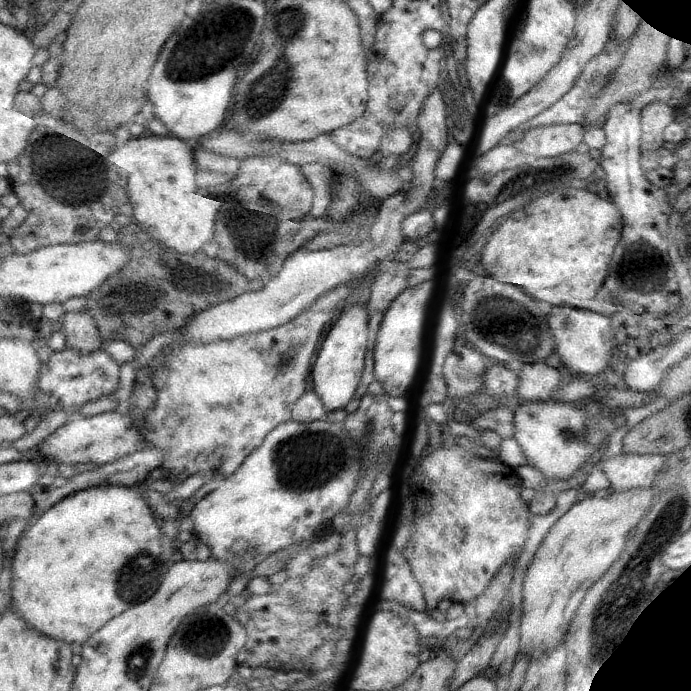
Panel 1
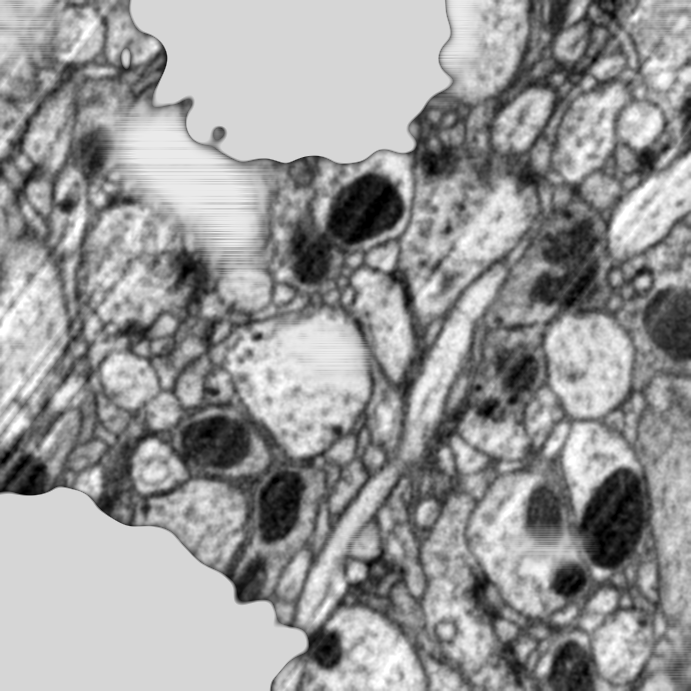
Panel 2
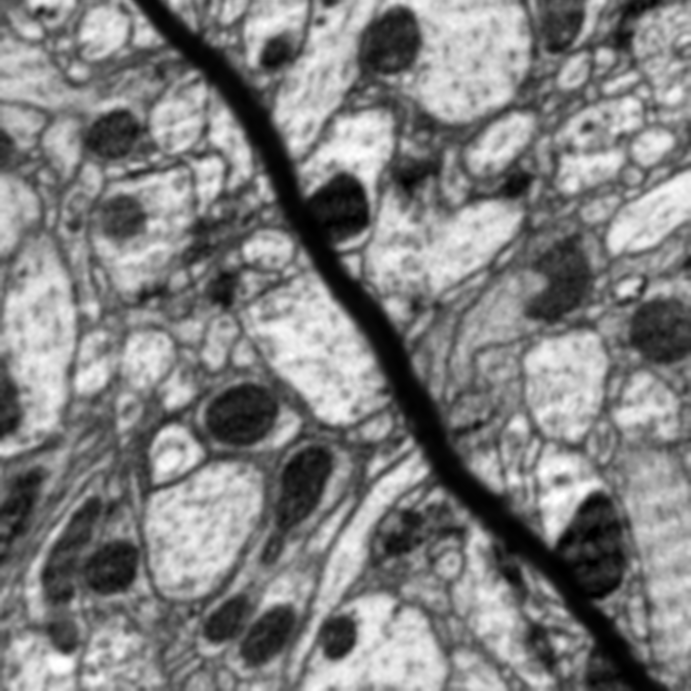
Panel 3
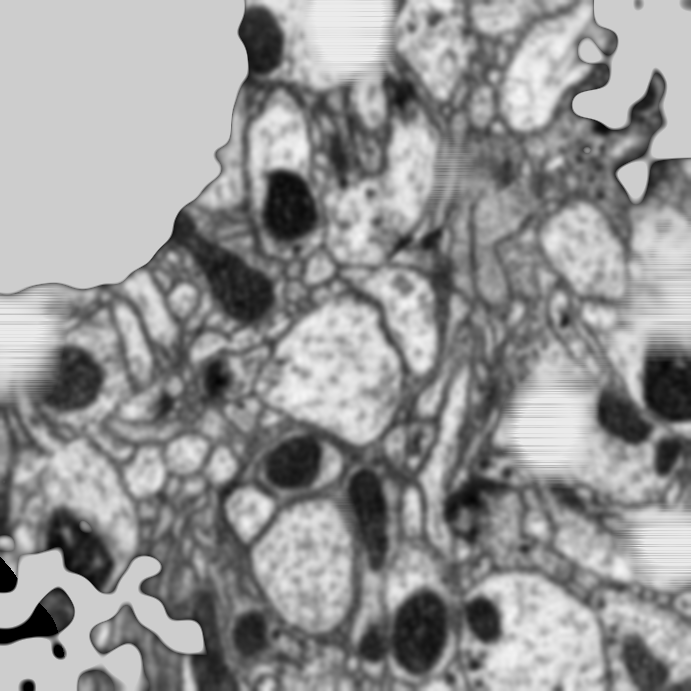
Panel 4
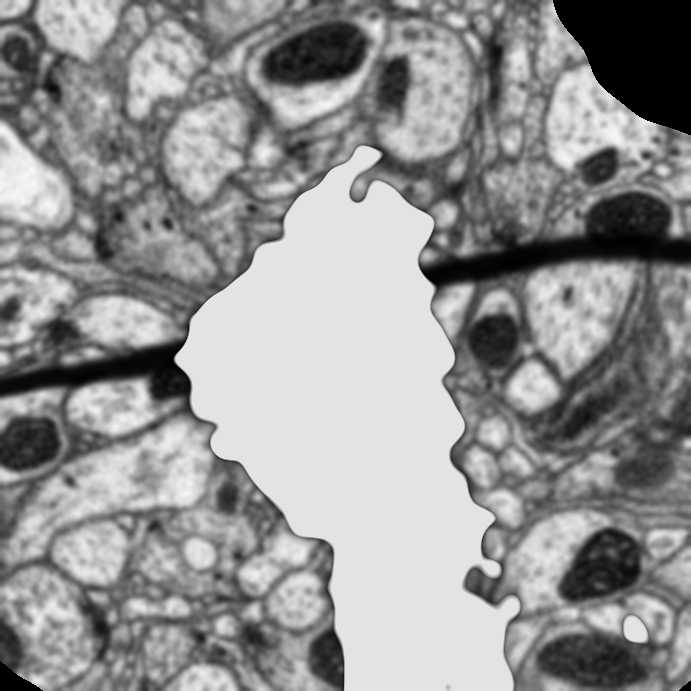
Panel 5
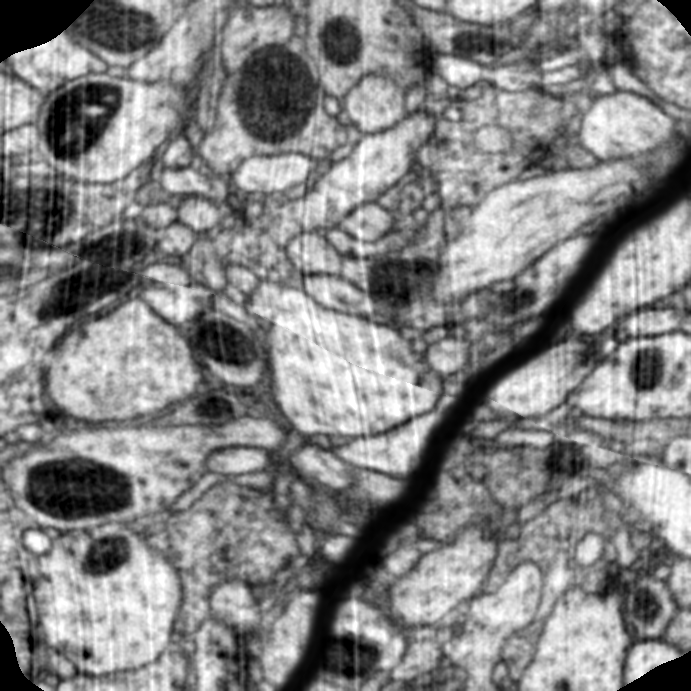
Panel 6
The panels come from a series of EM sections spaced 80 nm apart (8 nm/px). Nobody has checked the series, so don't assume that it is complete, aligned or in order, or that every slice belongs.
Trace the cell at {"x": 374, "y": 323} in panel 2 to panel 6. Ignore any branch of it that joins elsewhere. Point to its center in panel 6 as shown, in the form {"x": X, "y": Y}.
{"x": 412, "y": 446}

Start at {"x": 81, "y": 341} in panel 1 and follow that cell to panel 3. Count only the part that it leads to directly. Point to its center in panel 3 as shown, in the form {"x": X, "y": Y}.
{"x": 594, "y": 211}

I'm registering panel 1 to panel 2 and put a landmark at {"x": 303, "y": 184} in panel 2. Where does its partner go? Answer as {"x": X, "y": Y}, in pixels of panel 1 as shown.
{"x": 327, "y": 518}

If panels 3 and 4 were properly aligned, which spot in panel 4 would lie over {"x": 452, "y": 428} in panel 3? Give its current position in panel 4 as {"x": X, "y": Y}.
{"x": 502, "y": 330}

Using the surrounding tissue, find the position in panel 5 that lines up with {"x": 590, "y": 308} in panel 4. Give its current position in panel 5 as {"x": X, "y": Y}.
{"x": 257, "y": 151}

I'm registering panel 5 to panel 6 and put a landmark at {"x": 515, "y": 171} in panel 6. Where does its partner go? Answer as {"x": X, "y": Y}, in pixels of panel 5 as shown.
{"x": 178, "y": 515}

